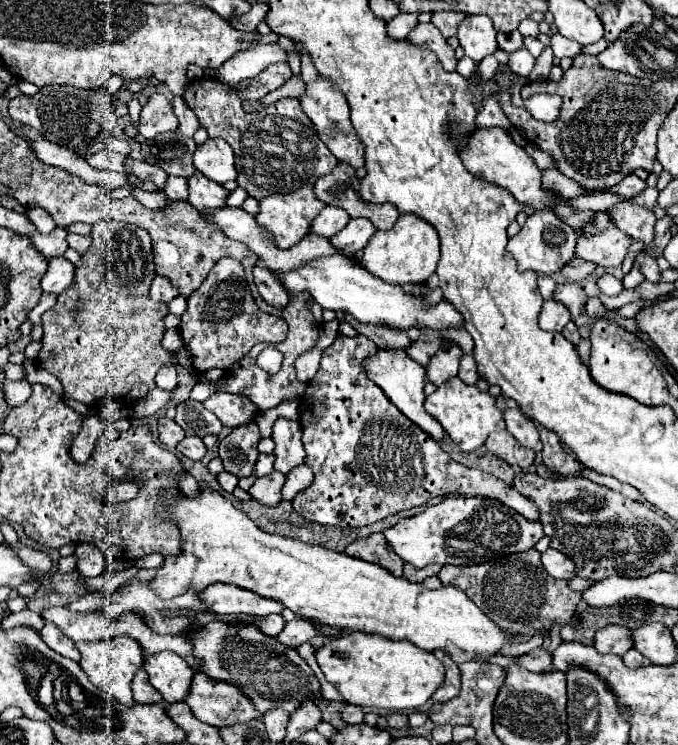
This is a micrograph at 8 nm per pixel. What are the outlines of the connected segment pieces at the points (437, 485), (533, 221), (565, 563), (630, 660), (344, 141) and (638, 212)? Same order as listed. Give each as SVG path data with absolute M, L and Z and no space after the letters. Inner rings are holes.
M339 335L335 343L323 351L321 367L301 397L305 465L313 469L315 479L307 489L295 495L293 509L307 521L335 527L365 527L387 515L421 507L433 497L457 493L499 499L525 515L525 519L539 519L537 507L533 507L529 499L513 487L507 487L501 479L453 461L431 435L409 421L387 399L365 371L365 361L377 355L377 351L379 347L361 335ZM365 431L367 451L363 453L361 469L359 449Z
M549 209L535 211L531 217L527 217L521 231L509 239L507 251L513 255L521 269L531 269L537 275L553 275L557 273L573 255L575 255L575 231Z
M547 549L543 555L541 555L541 561L543 561L543 567L547 569L547 573L555 579L571 579L573 577L573 561L555 551L555 549Z
M631 647L625 655L623 655L623 663L627 665L627 667L641 667L641 665L649 665L649 661L635 649L635 647Z
M319 77L315 83L307 85L305 95L299 97L303 111L313 121L313 125L315 125L319 137L323 139L323 143L333 151L333 155L339 161L345 161L345 163L349 163L351 167L357 169L357 167L363 167L363 147L361 147L361 141L357 139L357 133L353 131L353 125L351 125L349 117L347 117L349 115L349 105L343 99L345 97L335 91L333 83L329 83L323 77Z
M621 203L617 207L611 207L609 213L615 219L615 227L625 231L637 241L643 241L645 249L653 247L655 241L655 215L643 207Z

